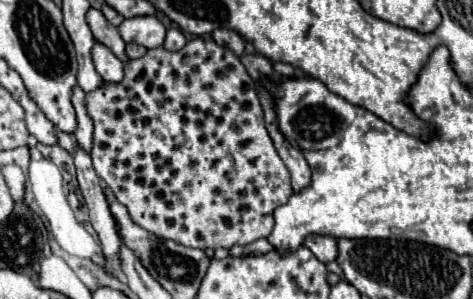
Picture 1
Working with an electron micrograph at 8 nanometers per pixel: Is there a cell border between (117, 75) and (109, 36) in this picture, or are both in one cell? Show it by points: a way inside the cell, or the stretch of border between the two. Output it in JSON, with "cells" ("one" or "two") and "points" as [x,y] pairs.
{"cells":"two","points":[[95,40],[99,40],[102,44],[104,44],[104,46],[110,48],[110,50],[112,50],[112,52],[124,63]]}

